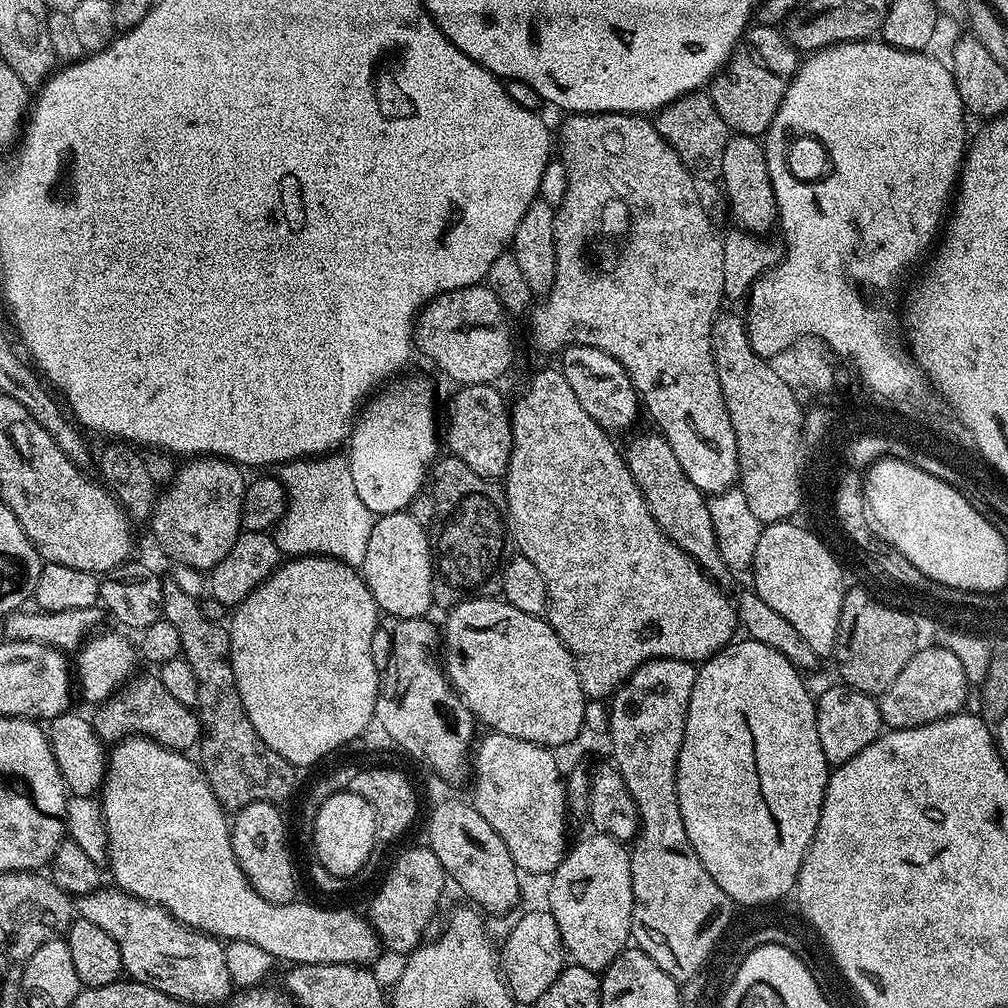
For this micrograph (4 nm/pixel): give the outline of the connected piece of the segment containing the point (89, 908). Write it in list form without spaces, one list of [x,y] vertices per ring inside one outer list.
[[[101,886],[88,896],[79,897],[74,908],[80,911],[79,919],[94,922],[94,926],[106,930],[118,942],[123,971],[135,983],[154,986],[154,990],[162,990],[162,994],[170,994],[193,1006],[216,1004],[219,1000],[221,1003],[232,995],[234,981],[226,970],[224,944],[215,936],[197,932],[181,920],[175,920],[159,904],[121,892],[115,886]]]

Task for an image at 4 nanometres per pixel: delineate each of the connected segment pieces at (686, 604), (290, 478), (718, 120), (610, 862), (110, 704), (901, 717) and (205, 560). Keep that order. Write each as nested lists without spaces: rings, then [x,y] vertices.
[[[555,367],[544,368],[536,372],[528,380],[524,393],[510,408],[512,417],[512,453],[508,463],[508,475],[503,477],[502,491],[506,497],[506,519],[510,525],[510,536],[517,544],[519,555],[530,558],[534,566],[538,566],[542,579],[546,582],[548,625],[556,632],[556,637],[568,647],[568,651],[576,657],[578,678],[582,682],[585,697],[596,700],[611,697],[612,693],[641,668],[648,660],[687,660],[703,662],[721,648],[733,643],[738,621],[733,597],[727,596],[725,589],[716,583],[699,564],[670,540],[658,526],[658,522],[648,513],[642,490],[634,482],[628,469],[628,462],[623,451],[616,449],[611,435],[600,428],[582,406],[578,406],[578,398],[574,398],[574,390],[570,390],[570,382],[566,382],[563,372]]]
[[[340,454],[290,460],[279,465],[278,479],[284,488],[286,511],[274,525],[274,539],[285,557],[333,556],[343,564],[363,565],[374,513],[358,498],[350,466]]]
[[[697,90],[678,97],[655,113],[654,123],[658,134],[662,134],[697,181],[720,180],[722,154],[726,150],[730,129],[726,122],[722,122],[722,114],[714,110],[714,102],[707,91]]]
[[[591,835],[578,841],[573,848],[571,845],[567,849],[564,861],[551,873],[552,885],[548,888],[546,908],[558,926],[560,940],[564,943],[565,953],[570,957],[571,963],[600,974],[619,952],[624,951],[632,935],[632,857],[629,849],[614,837]]]
[[[133,675],[123,686],[116,689],[103,704],[91,713],[92,729],[100,737],[101,741],[119,742],[129,736],[142,736],[145,740],[152,740],[155,744],[161,744],[163,748],[171,748],[173,752],[187,753],[188,748],[195,749],[202,735],[200,717],[189,705],[178,702],[167,693],[162,686],[159,675],[152,676]]]
[[[939,646],[921,647],[898,670],[898,678],[890,682],[885,692],[879,693],[881,721],[889,729],[913,728],[954,716],[965,707],[964,698],[970,689],[970,681],[964,672],[962,662],[949,648]]]
[[[219,456],[188,458],[176,472],[172,485],[164,493],[155,497],[150,509],[150,525],[156,544],[173,560],[173,565],[196,568],[200,573],[207,573],[230,550],[230,546],[240,535],[240,500],[244,496],[246,479],[239,467],[231,460],[221,460]]]

